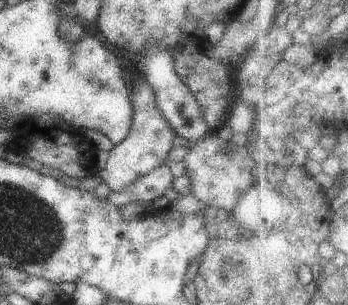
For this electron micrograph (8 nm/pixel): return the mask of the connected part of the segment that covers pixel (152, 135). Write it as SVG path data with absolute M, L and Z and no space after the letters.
M145 79L135 82L131 102L133 103L133 118L129 134L123 142L113 145L108 152L109 158L105 168L98 173L101 182L105 183L111 192L125 190L141 175L164 164L168 160L169 152L173 150L173 140L177 138L175 130L159 112L157 102L155 102L155 92L151 90L151 86L145 82Z

